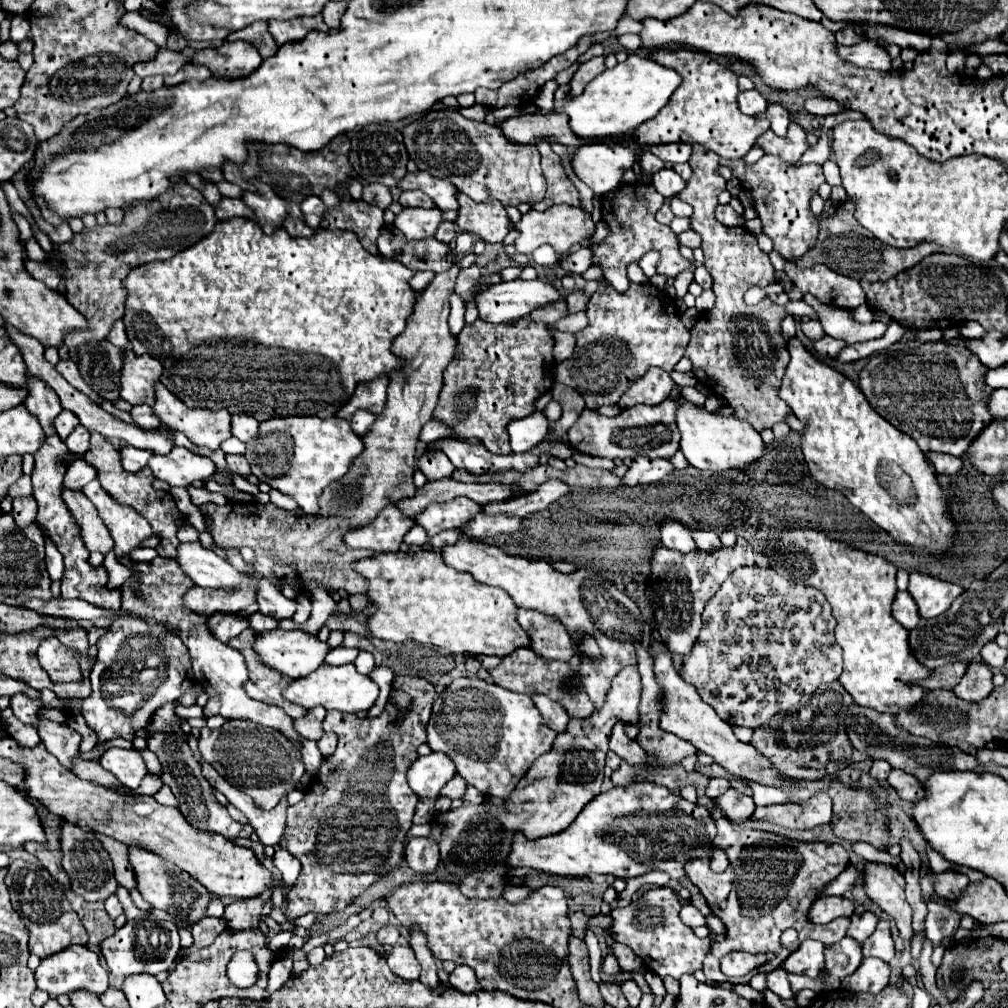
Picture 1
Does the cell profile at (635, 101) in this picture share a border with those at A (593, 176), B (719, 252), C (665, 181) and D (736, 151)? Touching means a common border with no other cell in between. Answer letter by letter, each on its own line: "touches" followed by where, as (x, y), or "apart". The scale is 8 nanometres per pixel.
A: touches (602, 140)
B: apart
C: apart
D: touches (669, 96)

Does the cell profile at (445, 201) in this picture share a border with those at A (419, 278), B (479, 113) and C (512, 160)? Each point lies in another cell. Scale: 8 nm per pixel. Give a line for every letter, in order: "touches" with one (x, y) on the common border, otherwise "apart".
A: apart
B: apart
C: touches (441, 179)

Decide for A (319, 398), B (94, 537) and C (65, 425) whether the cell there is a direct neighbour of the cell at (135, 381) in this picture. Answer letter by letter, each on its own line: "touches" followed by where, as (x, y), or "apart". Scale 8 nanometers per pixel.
A: touches (153, 357)
B: apart
C: apart

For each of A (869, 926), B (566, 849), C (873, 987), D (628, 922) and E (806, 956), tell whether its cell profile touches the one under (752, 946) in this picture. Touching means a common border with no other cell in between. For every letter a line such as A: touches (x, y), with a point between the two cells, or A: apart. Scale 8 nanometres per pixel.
A: touches (849, 925)
B: touches (715, 827)
C: apart
D: touches (707, 954)
E: touches (812, 939)

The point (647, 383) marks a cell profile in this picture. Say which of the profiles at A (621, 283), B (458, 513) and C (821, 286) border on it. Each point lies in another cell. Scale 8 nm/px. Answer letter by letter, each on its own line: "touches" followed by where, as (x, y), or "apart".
A: apart
B: apart
C: apart

